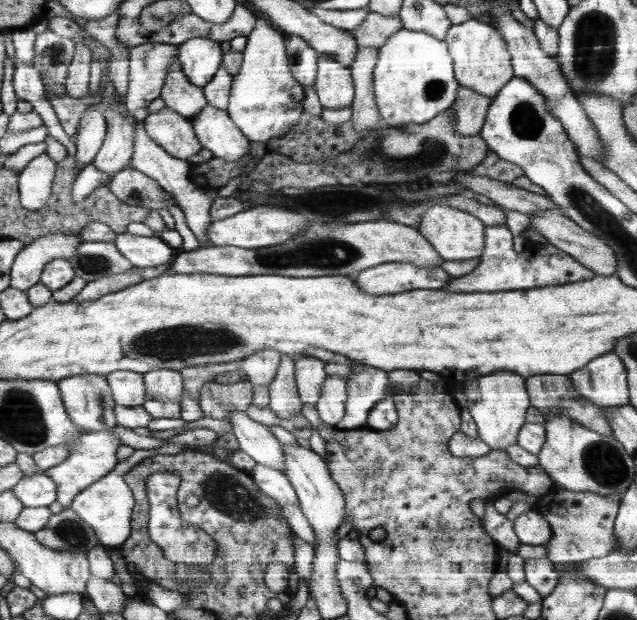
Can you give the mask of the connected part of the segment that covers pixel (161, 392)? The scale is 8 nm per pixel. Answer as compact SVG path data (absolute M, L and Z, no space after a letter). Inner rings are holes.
M158 369L144 374L147 399L180 402L186 392L185 380L178 370Z

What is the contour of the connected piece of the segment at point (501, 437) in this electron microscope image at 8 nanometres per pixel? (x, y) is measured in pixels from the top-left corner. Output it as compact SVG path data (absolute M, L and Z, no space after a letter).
M500 371L459 383L464 397L468 399L467 409L477 424L478 438L493 449L504 450L507 446L517 444L519 430L527 424L525 416L531 400L526 382L526 378L516 372Z

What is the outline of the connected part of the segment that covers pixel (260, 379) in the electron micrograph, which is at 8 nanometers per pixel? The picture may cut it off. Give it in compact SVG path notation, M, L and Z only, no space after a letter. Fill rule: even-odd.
M262 349L242 360L241 370L253 387L260 385L268 387L275 380L281 360L282 354L278 350Z

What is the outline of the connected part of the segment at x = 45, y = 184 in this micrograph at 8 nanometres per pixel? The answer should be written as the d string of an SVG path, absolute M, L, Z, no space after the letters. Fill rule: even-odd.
M47 153L35 156L19 174L19 201L28 210L41 209L50 198L56 162Z

